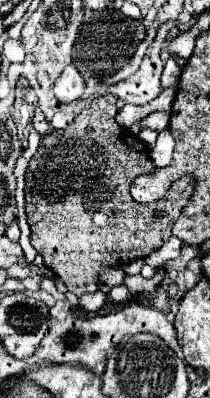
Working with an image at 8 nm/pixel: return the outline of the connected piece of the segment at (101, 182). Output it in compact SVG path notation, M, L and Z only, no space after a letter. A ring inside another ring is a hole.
M114 94L94 98L64 130L52 130L50 134L46 134L26 170L26 216L30 224L32 246L44 258L46 268L50 268L60 280L64 280L68 290L76 296L98 290L96 280L104 266L124 266L158 250L172 236L172 226L194 192L194 178L182 176L180 182L172 186L168 196L158 202L138 204L132 200L128 192L132 180L140 174L154 172L156 166L146 144L124 126L118 126L118 122L114 120L114 116L118 114L116 100L118 98ZM112 208L118 208L120 212L114 214ZM98 214L106 216L106 226L98 226L94 222L94 216Z

